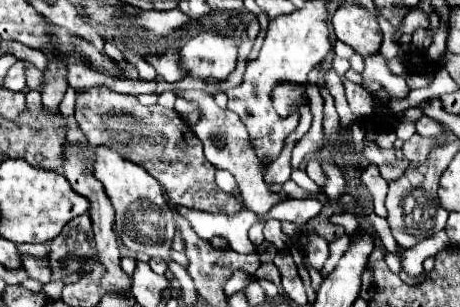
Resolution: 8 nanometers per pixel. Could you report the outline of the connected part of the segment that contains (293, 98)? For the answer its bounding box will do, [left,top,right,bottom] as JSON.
[273,83,303,115]

